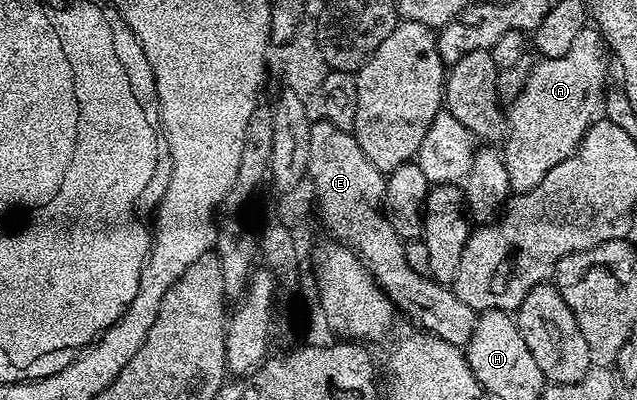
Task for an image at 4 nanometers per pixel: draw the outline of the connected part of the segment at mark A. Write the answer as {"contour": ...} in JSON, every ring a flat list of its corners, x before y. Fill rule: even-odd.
{"contour":[[584,28,577,32,573,48,569,48,565,56,543,58,532,65,523,90,510,103,505,114,509,129,501,153,514,193,524,194,537,188,537,184,541,184,541,180,561,164,561,160,579,147,588,126,597,117,595,109,607,86,607,62,603,54,605,43,599,31]]}

